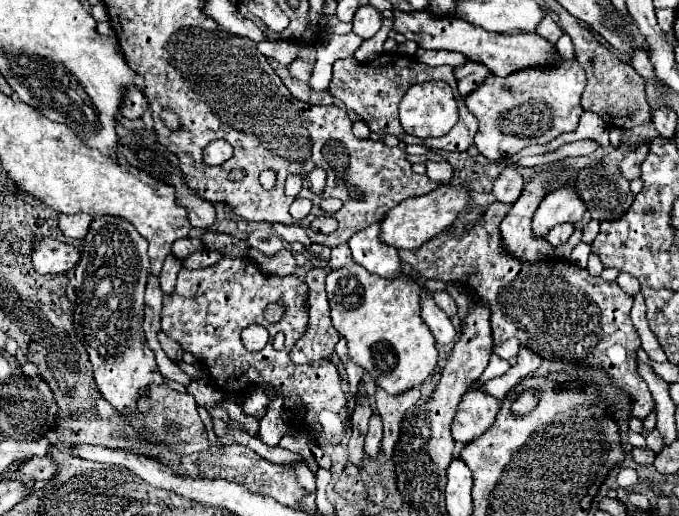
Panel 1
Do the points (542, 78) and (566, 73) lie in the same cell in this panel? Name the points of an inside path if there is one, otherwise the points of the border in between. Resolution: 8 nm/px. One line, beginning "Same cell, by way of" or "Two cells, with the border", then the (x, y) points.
Same cell, by way of (555, 78)

